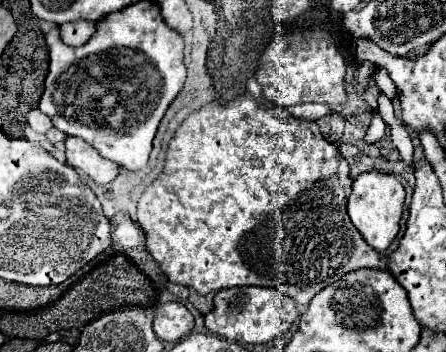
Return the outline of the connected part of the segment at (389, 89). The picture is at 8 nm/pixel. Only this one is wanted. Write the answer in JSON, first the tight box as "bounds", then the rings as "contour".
{"bounds":[373,68,399,100],"contour":[[[377,68],[377,70],[375,70],[375,74],[373,74],[373,78],[375,78],[377,86],[381,88],[381,92],[383,92],[389,100],[399,98],[399,90],[395,88],[395,84],[393,84],[393,80],[389,78],[389,74],[387,74],[387,70],[385,70],[385,68]]]}

